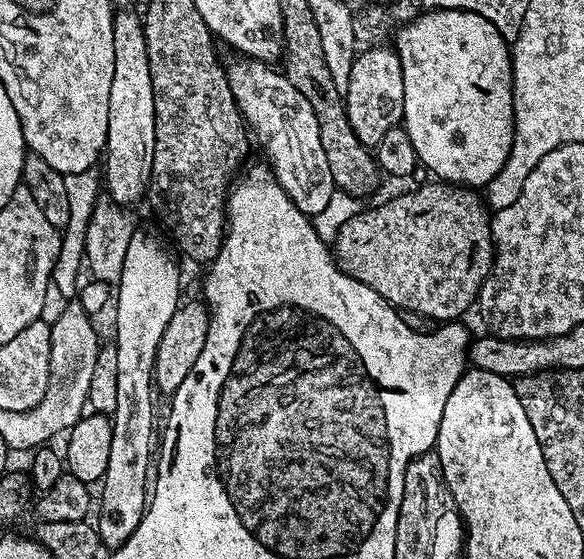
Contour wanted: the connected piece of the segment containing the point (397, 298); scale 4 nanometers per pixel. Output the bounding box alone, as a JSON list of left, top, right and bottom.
[335,182,495,322]

